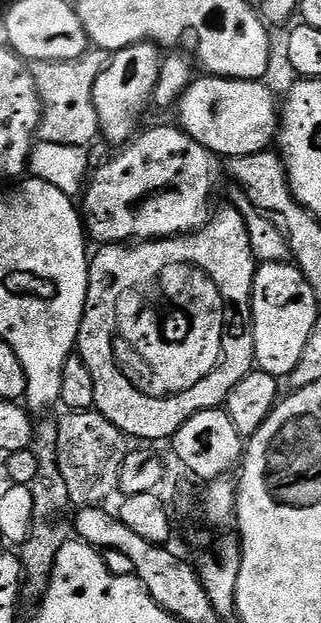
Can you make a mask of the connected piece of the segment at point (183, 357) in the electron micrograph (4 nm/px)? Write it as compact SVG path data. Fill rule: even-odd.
M188 269L186 286L176 286L176 292L172 292L170 286L166 284L166 296L170 296L170 300L174 300L174 304L178 304L178 308L186 308L186 316L190 316L190 324L194 324L194 328L190 328L190 336L186 336L186 344L178 344L178 348L170 348L170 344L162 344L162 332L158 332L158 320L154 320L156 332L148 332L150 336L146 336L146 332L142 332L134 346L134 342L130 342L124 336L124 326L120 322L116 349L117 362L126 366L129 377L139 387L145 388L148 393L158 395L187 389L203 373L207 372L211 365L218 365L218 359L222 355L225 303L220 298L220 290L215 290L214 285L201 276L201 273ZM138 344L142 344L144 348L138 348Z

